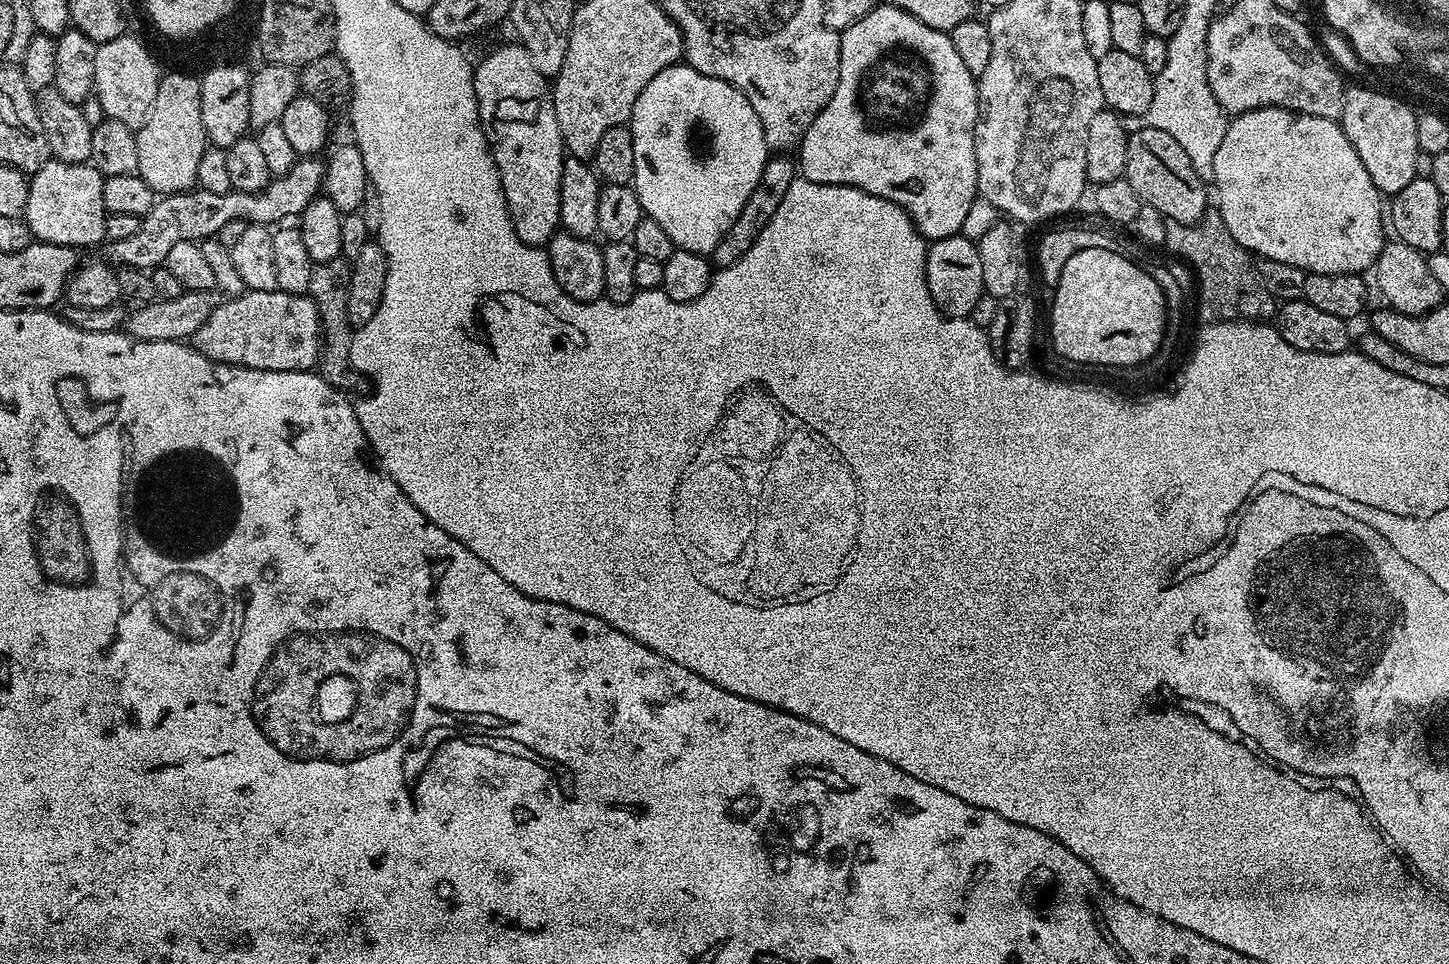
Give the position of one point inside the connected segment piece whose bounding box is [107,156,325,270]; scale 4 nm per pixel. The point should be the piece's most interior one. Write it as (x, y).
(197, 215)

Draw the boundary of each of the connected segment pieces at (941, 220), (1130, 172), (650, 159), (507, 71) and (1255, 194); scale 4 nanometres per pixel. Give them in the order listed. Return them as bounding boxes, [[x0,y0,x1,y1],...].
[[798,2,978,241],[1123,126,1210,224],[630,62,770,254],[472,42,566,245],[1212,108,1386,274]]

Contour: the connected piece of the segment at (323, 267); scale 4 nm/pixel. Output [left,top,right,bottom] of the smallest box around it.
[307,258,362,390]

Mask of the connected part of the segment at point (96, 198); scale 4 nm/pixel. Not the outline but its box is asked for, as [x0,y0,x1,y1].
[22,158,110,250]

